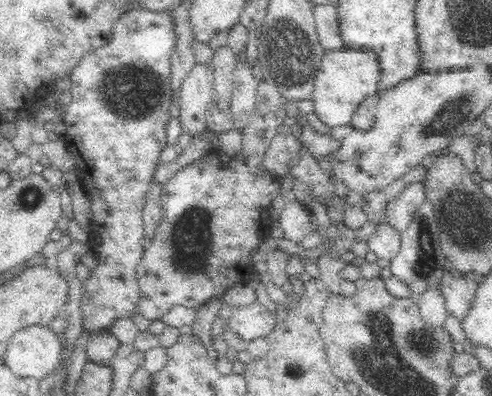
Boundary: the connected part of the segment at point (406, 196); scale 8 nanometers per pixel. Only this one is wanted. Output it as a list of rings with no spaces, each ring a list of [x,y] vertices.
[[[423,175],[422,178],[408,183],[397,197],[391,199],[386,205],[385,221],[389,222],[400,232],[413,219],[417,206],[428,198],[425,179],[426,176]]]

